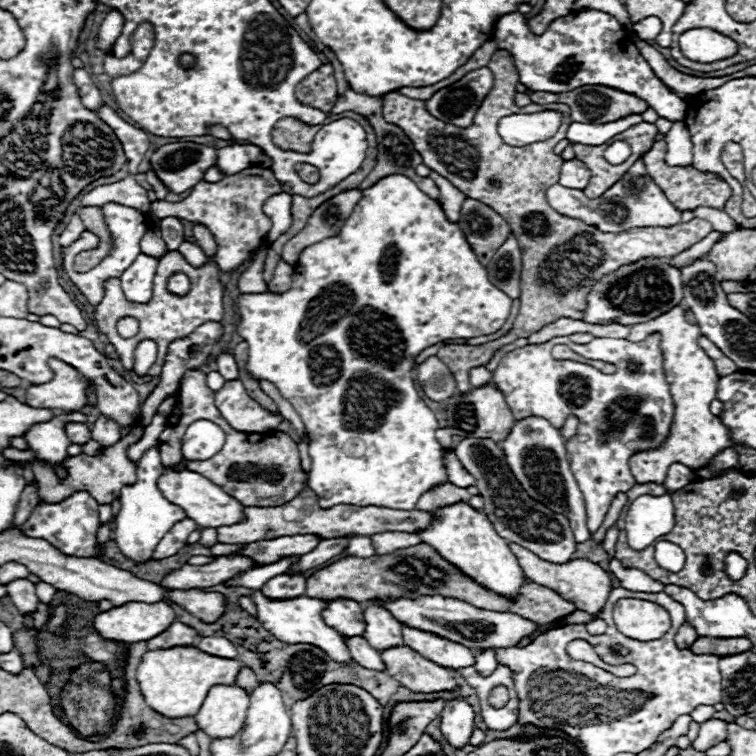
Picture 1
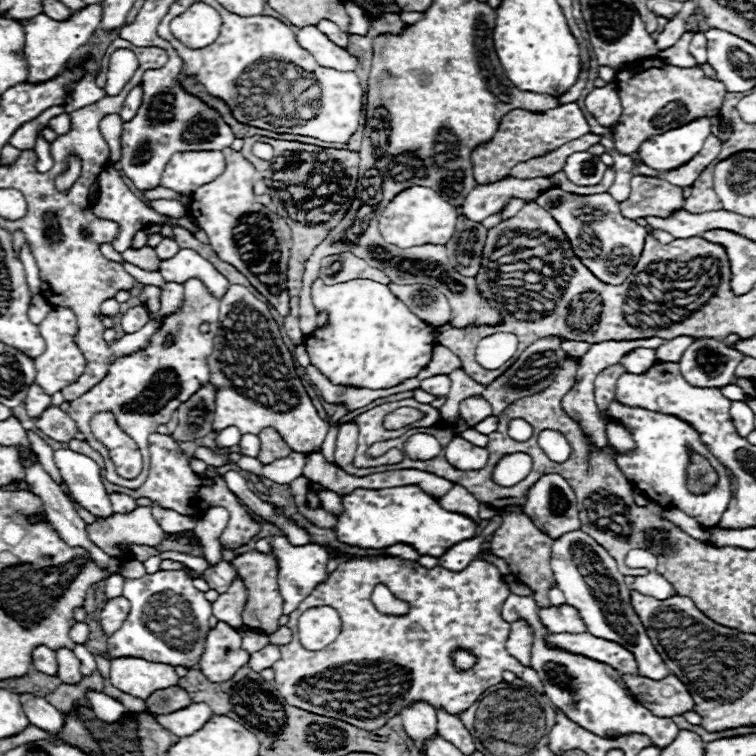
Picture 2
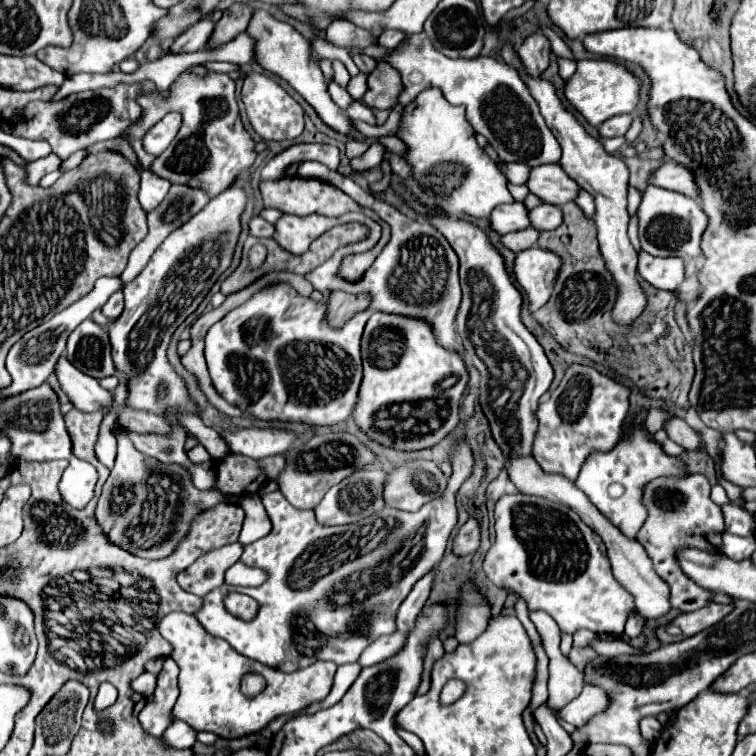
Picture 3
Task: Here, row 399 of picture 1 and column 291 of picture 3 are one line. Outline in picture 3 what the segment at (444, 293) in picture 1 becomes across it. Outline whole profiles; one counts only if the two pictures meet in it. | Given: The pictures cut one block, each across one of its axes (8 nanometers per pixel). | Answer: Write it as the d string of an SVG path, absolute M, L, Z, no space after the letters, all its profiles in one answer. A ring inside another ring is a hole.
M278 282L278 284L266 286L266 290L256 292L248 302L244 302L238 308L234 308L228 316L224 316L220 322L216 322L206 334L204 356L206 356L208 372L210 372L210 378L212 378L212 384L214 384L216 392L222 398L226 398L230 404L238 406L242 412L252 414L252 416L262 418L262 420L290 420L290 422L306 422L306 424L312 424L312 426L330 426L330 424L338 424L338 422L344 422L346 418L350 418L354 408L356 408L356 404L358 404L358 390L360 390L360 382L362 382L360 338L362 338L364 324L370 318L370 312L364 310L364 312L354 314L342 328L332 328L328 324L326 316L328 316L328 306L324 302L314 302L312 298L300 296L292 286L288 286L288 282Z

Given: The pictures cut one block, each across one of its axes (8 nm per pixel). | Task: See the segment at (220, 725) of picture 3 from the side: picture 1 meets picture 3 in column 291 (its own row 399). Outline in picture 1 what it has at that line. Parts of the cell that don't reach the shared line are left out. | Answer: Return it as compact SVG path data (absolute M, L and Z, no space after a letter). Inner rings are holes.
M678 306L666 312L664 316L658 316L658 320L650 320L646 324L634 324L628 340L640 342L648 338L650 334L660 334L664 374L670 384L670 394L672 394L676 412L672 422L672 434L668 442L664 444L664 448L634 454L628 464L638 484L664 484L664 474L672 462L682 462L684 466L692 470L704 468L716 454L732 446L732 436L730 436L730 430L722 424L722 420L710 412L710 402L716 398L720 376L716 374L716 366L712 358L698 346L698 338L702 336L702 332L696 324L688 320L684 306Z

